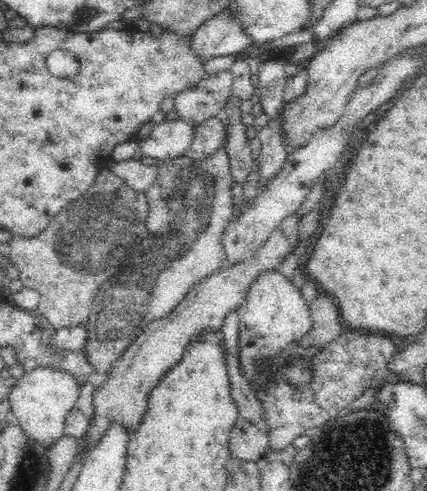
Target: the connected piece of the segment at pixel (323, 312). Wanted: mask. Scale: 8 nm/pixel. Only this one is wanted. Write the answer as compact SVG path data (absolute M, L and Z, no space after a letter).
M319 291L318 298L309 305L312 326L298 344L304 347L321 347L336 340L345 328L338 319L338 310L335 298Z

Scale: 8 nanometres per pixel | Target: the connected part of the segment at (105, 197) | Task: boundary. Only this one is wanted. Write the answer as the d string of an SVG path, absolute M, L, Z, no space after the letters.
M104 164L96 174L92 186L80 198L68 202L40 234L32 238L13 235L8 243L10 253L7 261L14 263L18 268L22 285L38 291L41 295L36 312L46 317L57 330L84 325L89 319L92 304L104 282L117 272L121 272L123 260L137 249L137 240L147 237L145 220L148 213L145 193L136 192L126 186L122 179Z

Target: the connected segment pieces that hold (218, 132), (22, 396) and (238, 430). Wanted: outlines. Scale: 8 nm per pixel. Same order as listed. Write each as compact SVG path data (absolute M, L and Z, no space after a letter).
M217 116L203 120L195 126L194 138L190 148L186 150L185 156L190 161L205 159L212 156L226 140L226 125Z
M42 366L25 373L10 391L10 411L16 417L25 438L49 449L60 436L64 436L65 420L74 409L80 393L77 380L59 368Z
M238 416L229 436L232 456L240 460L257 462L269 454L269 435L263 426Z

